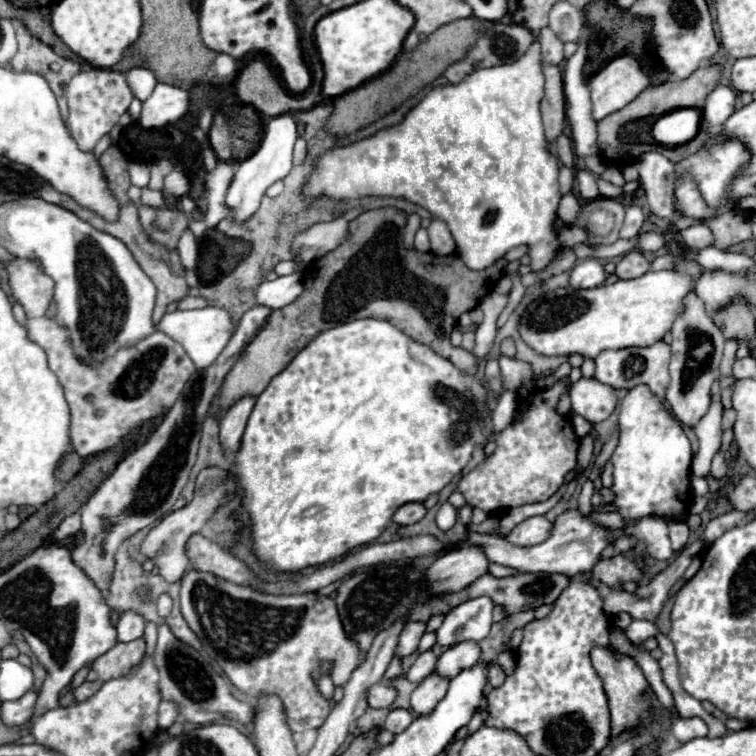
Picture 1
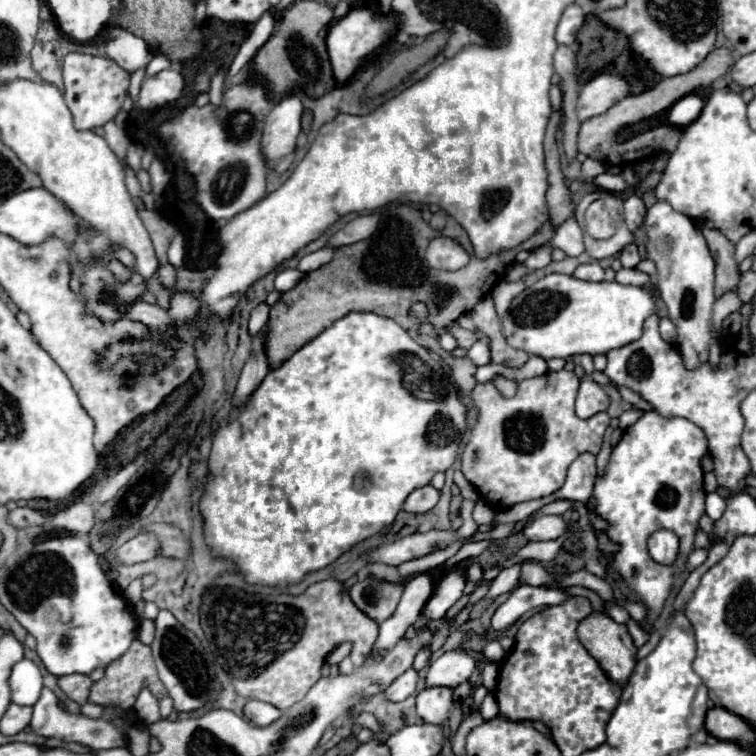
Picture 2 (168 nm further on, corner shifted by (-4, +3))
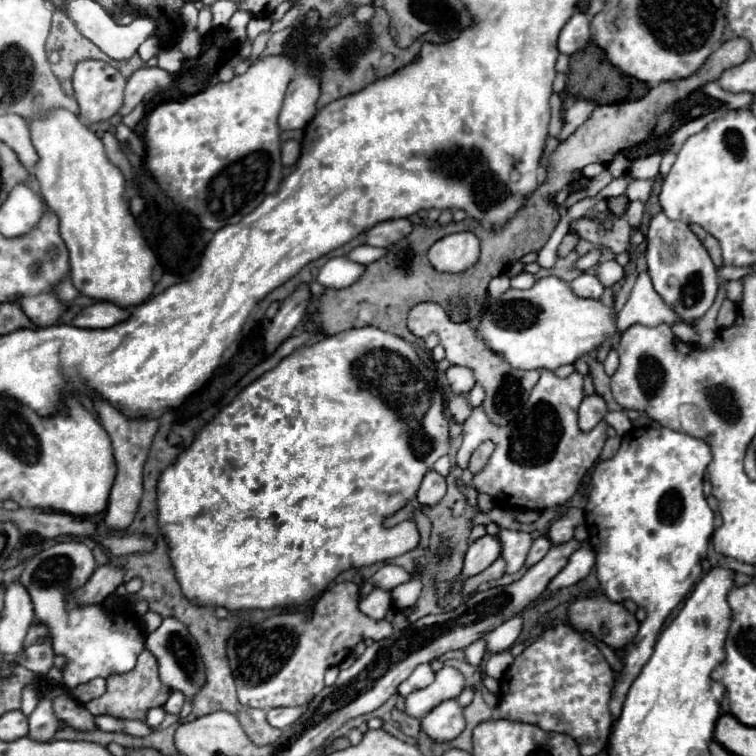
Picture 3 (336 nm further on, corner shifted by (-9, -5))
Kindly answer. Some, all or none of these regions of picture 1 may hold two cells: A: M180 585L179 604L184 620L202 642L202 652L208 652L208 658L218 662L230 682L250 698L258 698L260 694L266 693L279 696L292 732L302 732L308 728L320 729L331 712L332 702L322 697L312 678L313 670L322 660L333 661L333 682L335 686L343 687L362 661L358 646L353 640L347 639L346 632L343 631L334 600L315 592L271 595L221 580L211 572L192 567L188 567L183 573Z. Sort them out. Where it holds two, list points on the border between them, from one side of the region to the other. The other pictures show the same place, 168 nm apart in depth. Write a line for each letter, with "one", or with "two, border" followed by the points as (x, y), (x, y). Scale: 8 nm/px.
A: one

